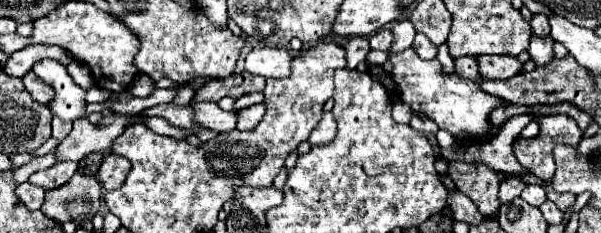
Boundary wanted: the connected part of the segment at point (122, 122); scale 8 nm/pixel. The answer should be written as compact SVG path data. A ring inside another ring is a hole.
M127 115L105 117L99 125L89 123L89 119L77 119L71 133L53 149L57 161L81 161L85 155L95 151L109 151L115 137L123 133L129 125Z

